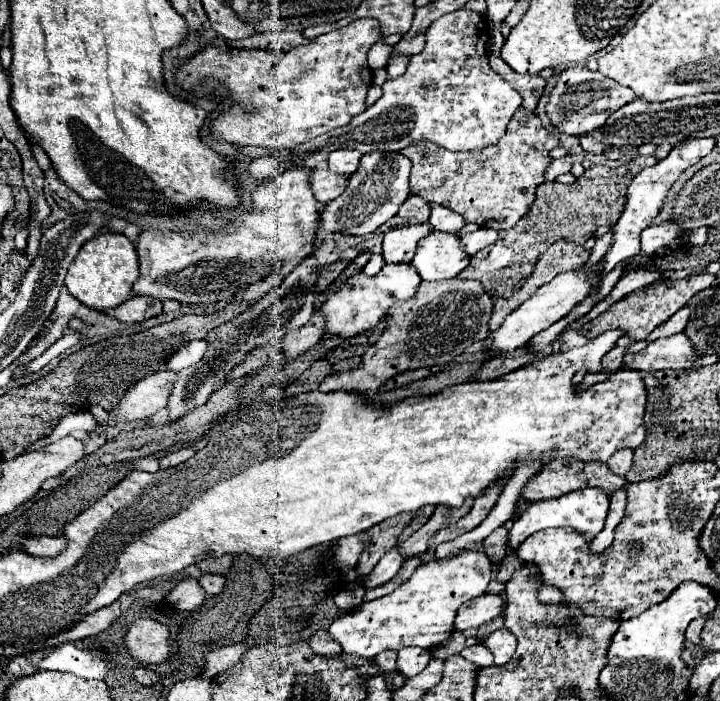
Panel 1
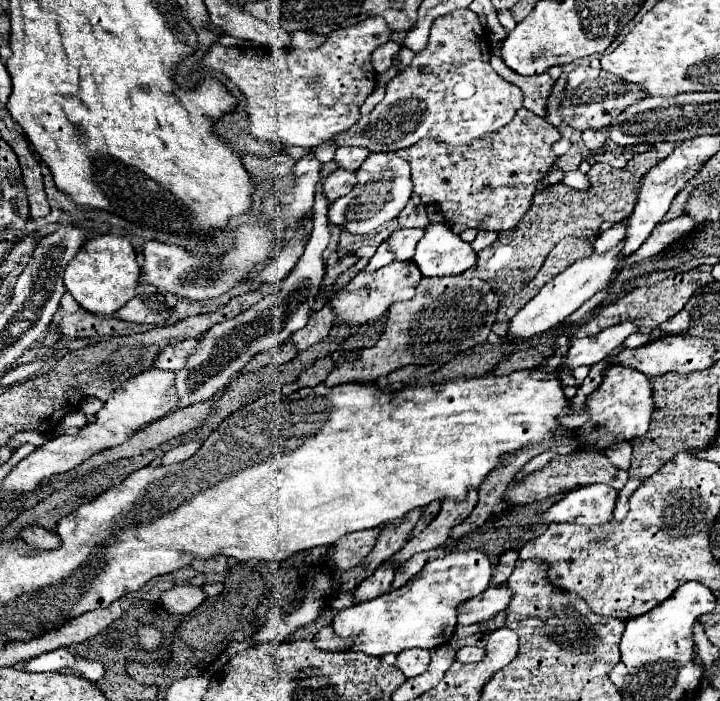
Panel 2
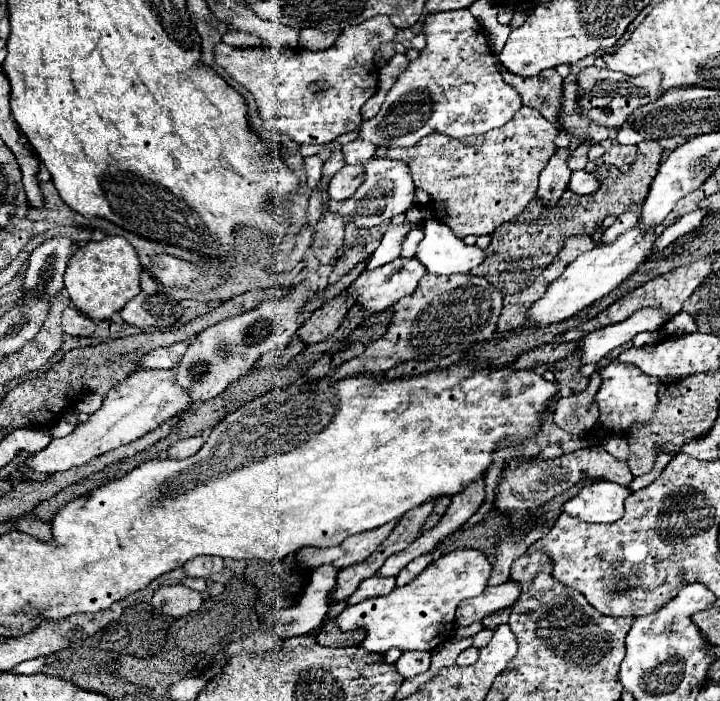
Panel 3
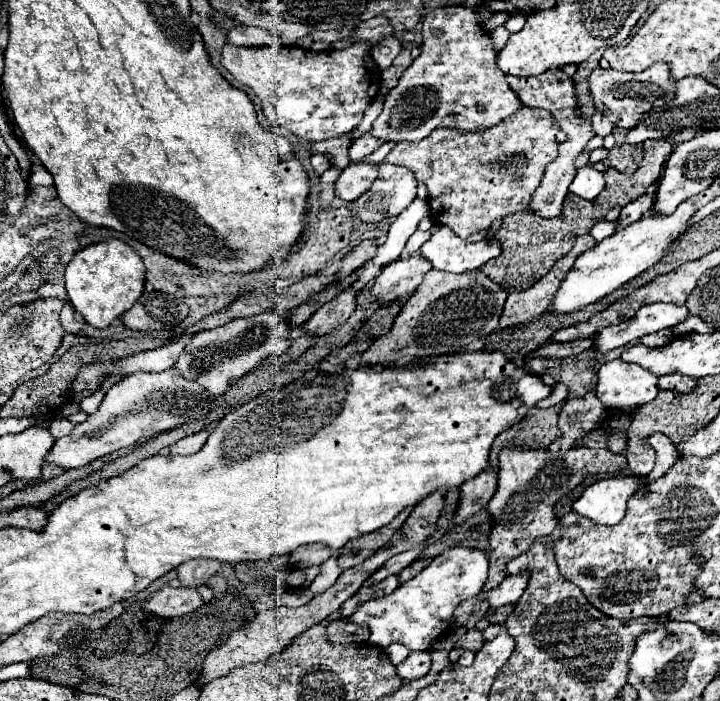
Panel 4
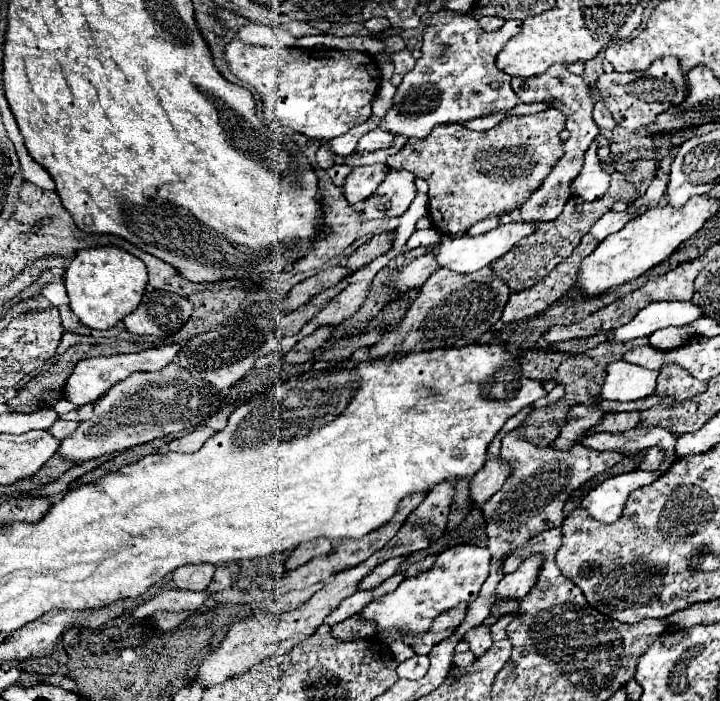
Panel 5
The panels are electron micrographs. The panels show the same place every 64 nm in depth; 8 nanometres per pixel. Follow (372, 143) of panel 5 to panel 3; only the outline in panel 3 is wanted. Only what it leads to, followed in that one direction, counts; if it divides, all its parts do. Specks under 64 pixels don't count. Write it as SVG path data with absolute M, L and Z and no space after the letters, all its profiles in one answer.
M354 140L354 142L348 142L346 146L342 146L342 156L344 156L346 164L366 164L374 156L374 150L376 150L374 144Z

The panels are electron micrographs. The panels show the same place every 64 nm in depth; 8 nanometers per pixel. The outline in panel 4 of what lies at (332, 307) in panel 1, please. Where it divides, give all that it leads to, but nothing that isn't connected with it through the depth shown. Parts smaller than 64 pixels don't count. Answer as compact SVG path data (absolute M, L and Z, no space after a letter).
M420 252L398 258L386 264L380 274L374 278L374 286L370 288L370 296L380 304L390 304L398 298L410 296L422 282L424 274L430 270L430 262L426 262Z

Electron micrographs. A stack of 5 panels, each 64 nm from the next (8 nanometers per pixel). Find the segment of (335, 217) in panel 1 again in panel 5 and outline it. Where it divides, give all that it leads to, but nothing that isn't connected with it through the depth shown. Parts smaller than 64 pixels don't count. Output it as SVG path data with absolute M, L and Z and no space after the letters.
M388 168L388 176L378 186L378 190L362 202L362 214L368 220L402 216L416 196L414 180L416 176L408 170Z

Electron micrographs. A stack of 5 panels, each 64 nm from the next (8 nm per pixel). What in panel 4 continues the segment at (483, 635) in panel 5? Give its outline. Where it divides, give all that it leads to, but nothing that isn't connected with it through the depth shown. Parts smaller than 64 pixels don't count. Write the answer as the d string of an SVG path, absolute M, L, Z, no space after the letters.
M468 630L468 634L466 634L462 640L458 640L458 648L478 652L478 650L482 648L482 632L478 632L478 630Z

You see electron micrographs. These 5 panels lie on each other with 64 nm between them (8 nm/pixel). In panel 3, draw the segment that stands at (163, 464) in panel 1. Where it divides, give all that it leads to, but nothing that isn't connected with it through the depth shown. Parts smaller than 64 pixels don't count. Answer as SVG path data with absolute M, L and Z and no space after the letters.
M194 436L194 438L186 438L186 440L178 440L176 444L172 444L168 448L168 458L170 460L184 460L192 454L196 454L204 444L202 436Z

